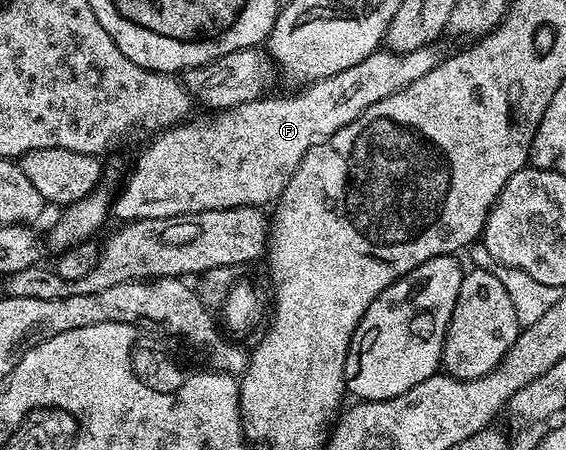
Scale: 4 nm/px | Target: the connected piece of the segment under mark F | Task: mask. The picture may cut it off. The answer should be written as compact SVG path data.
M424 46L412 52L395 54L379 48L372 56L368 56L368 60L360 60L360 64L344 68L344 72L336 72L336 76L311 82L305 88L299 89L302 90L299 94L290 94L287 98L263 96L248 104L215 113L210 116L214 118L206 118L203 122L187 120L180 126L161 131L155 137L158 139L139 156L130 179L113 199L113 217L118 217L122 222L135 222L241 206L262 208L265 207L265 202L277 202L296 168L300 168L300 160L304 160L304 156L313 146L324 144L333 134L340 132L340 128L352 124L352 120L372 108L376 100L384 100L384 96L392 96L412 84L412 80L420 80L420 76L432 72L432 68L440 61L440 54L436 51L434 46Z

